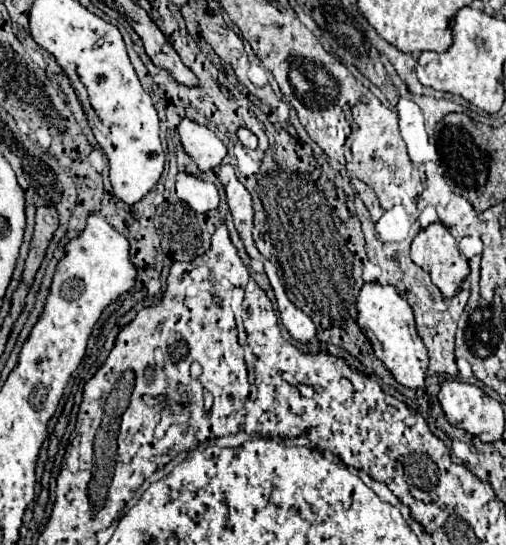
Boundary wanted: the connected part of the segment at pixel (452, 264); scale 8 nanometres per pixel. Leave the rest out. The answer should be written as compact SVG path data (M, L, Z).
M433 223L415 235L415 239L411 243L411 259L415 265L419 265L421 269L425 269L431 275L433 283L441 289L445 299L451 299L453 295L457 295L463 279L469 275L469 263L465 257L461 257L455 237L447 231L447 227L443 223Z

